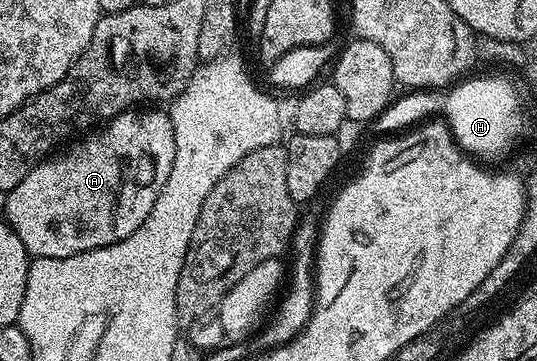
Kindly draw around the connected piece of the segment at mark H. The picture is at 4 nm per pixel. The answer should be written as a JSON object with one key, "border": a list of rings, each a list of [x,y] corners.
{"border":[[[479,76],[462,79],[446,89],[413,90],[398,95],[373,122],[379,134],[397,134],[406,131],[409,118],[422,119],[423,108],[441,117],[451,136],[467,155],[488,162],[501,160],[518,147],[515,140],[521,134],[521,116],[517,108],[518,89],[501,76]]]}

